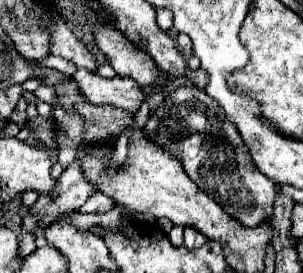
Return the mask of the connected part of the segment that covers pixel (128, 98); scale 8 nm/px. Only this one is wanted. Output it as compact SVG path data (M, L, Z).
M77 69L73 79L79 83L83 97L95 105L115 105L129 113L137 113L137 109L145 101L143 89L129 77L117 75L113 79L105 79L97 73Z

